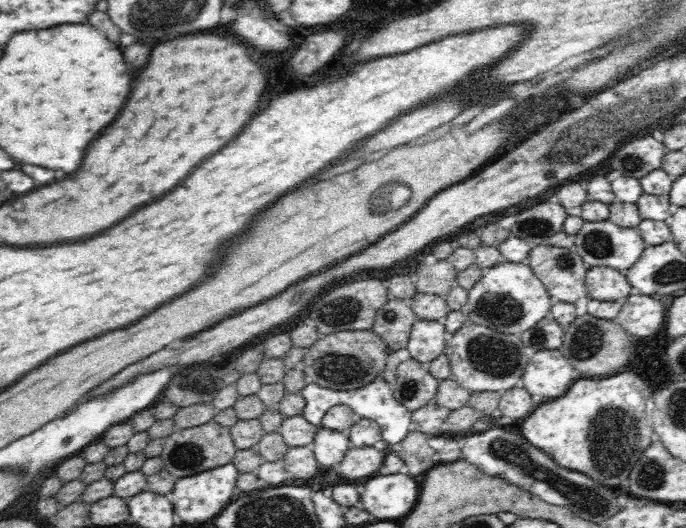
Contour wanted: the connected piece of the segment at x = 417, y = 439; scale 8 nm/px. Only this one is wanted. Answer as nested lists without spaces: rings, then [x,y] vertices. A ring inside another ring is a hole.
[[[413,429],[398,444],[391,445],[391,450],[404,461],[405,468],[408,468],[412,476],[422,474],[424,470],[434,467],[437,462],[434,458],[437,450],[428,444],[426,433]]]

